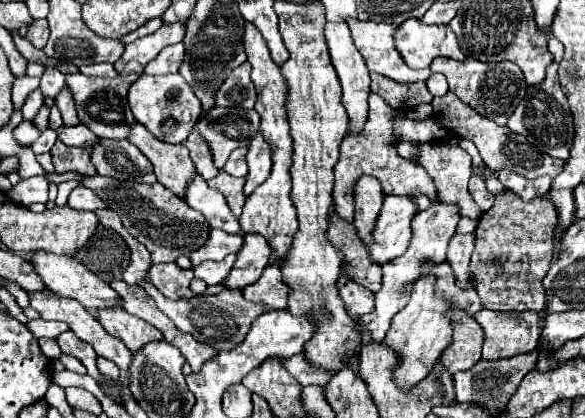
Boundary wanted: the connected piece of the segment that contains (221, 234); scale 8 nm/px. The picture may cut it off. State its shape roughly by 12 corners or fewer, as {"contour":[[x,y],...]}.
{"contour":[[212,230],[208,242],[190,254],[192,266],[240,252],[242,234]]}

